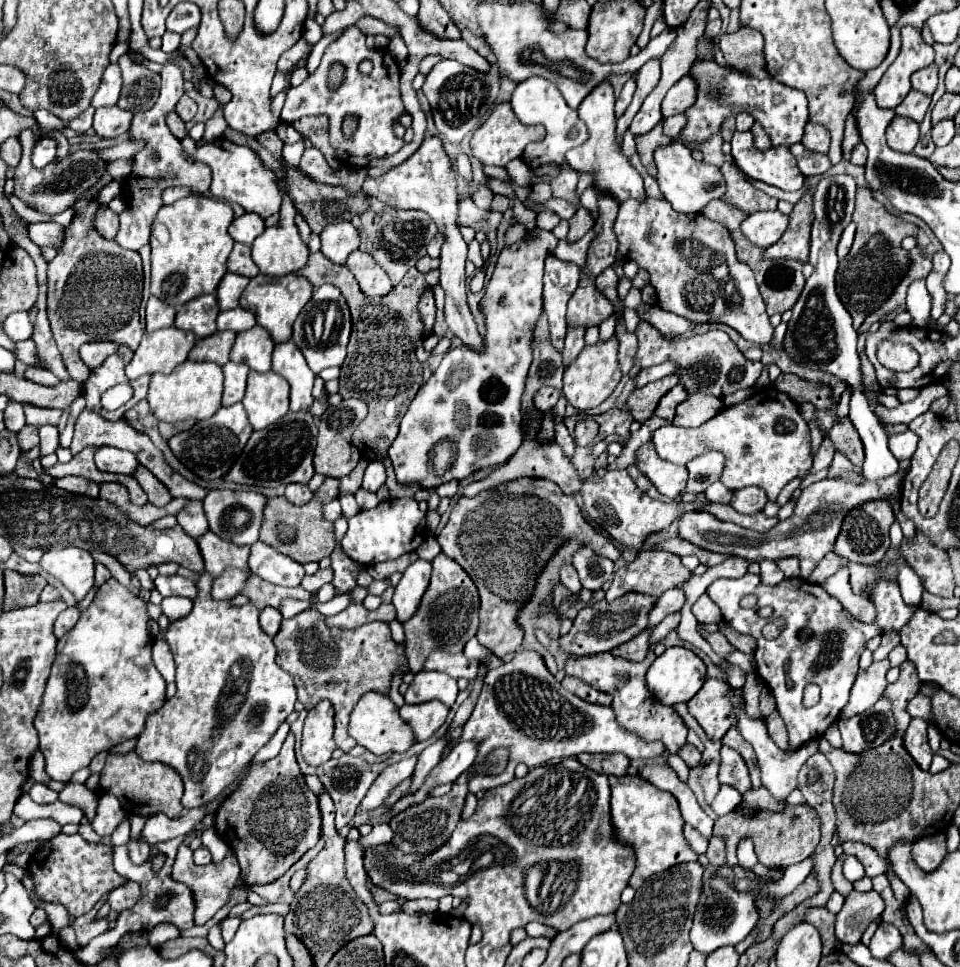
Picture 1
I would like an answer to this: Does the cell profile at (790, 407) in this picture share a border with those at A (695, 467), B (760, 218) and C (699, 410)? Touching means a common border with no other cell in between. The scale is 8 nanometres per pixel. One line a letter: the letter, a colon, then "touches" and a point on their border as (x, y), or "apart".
A: touches (710, 450)
B: apart
C: touches (698, 426)

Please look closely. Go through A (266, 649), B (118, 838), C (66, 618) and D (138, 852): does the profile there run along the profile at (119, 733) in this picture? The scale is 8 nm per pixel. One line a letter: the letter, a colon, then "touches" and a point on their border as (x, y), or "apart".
A: touches (149, 714)
B: apart
C: touches (70, 628)
D: apart

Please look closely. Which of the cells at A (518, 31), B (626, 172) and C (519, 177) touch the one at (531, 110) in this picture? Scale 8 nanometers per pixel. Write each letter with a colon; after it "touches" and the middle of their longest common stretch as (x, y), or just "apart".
A: touches (553, 84)
B: touches (584, 142)
C: touches (525, 164)

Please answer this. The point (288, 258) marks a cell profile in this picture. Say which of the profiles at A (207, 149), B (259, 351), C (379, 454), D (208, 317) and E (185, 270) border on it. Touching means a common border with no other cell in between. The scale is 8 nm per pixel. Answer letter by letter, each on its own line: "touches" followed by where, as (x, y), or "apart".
A: touches (281, 200)
B: apart
C: touches (305, 263)
D: apart
E: apart

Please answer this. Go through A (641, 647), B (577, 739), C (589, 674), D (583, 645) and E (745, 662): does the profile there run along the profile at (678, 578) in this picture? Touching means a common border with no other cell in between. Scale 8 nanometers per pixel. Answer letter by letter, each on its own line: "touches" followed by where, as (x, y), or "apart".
A: apart
B: apart
C: apart
D: touches (631, 593)
E: apart

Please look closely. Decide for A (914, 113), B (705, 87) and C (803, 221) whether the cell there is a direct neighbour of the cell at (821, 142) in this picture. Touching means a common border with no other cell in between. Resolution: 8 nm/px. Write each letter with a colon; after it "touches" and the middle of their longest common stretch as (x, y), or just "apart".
A: apart
B: touches (804, 131)
C: apart

